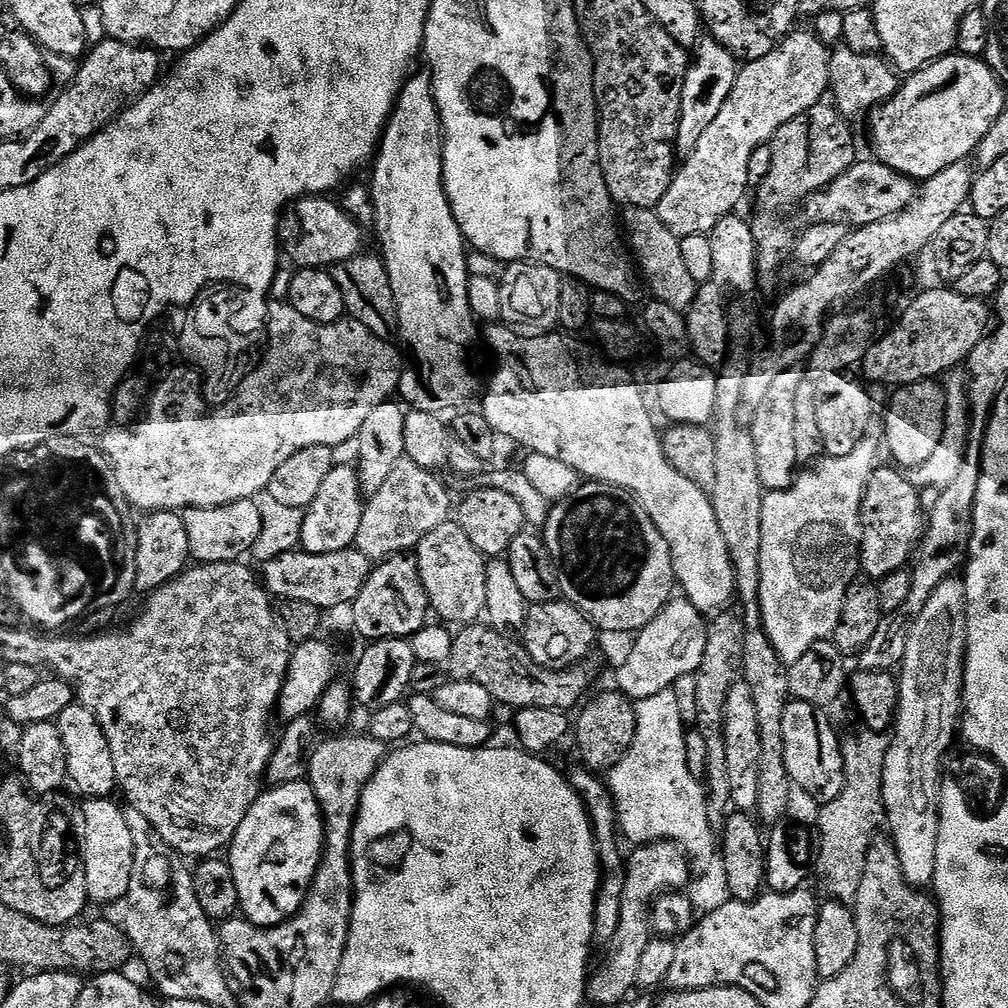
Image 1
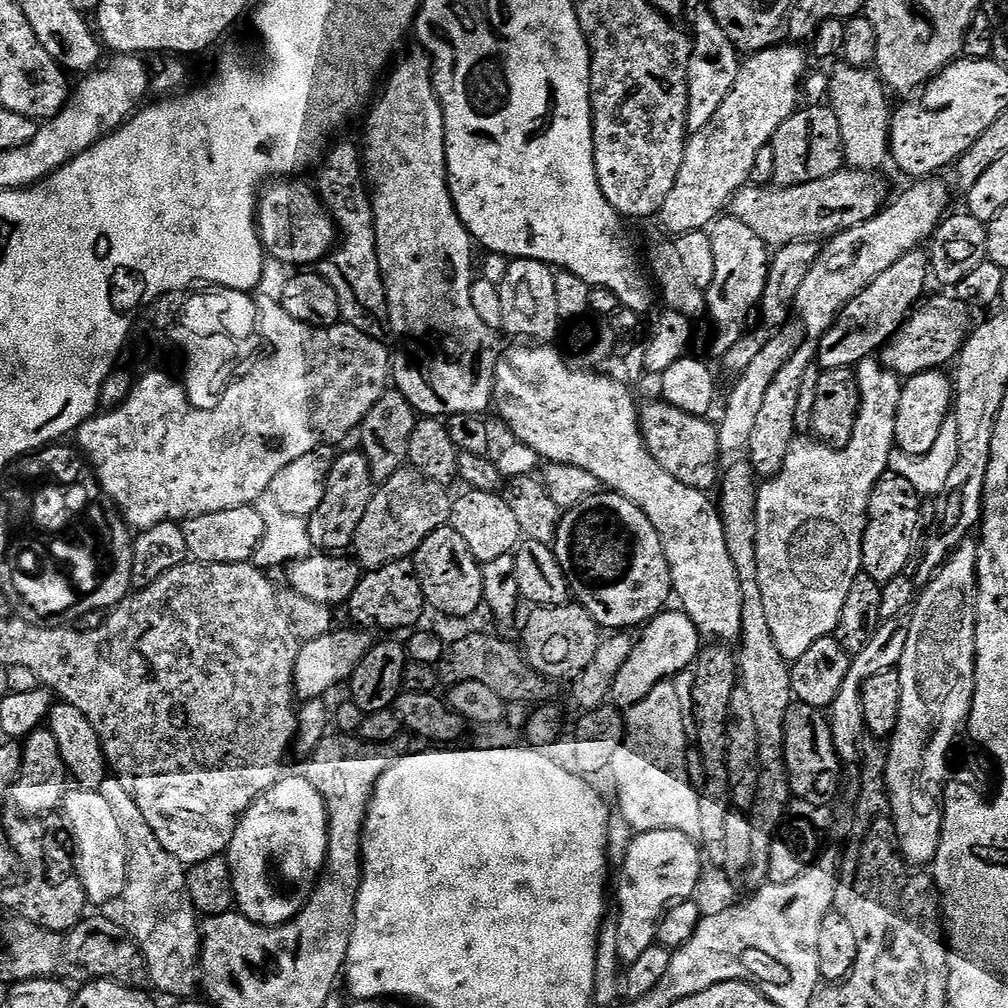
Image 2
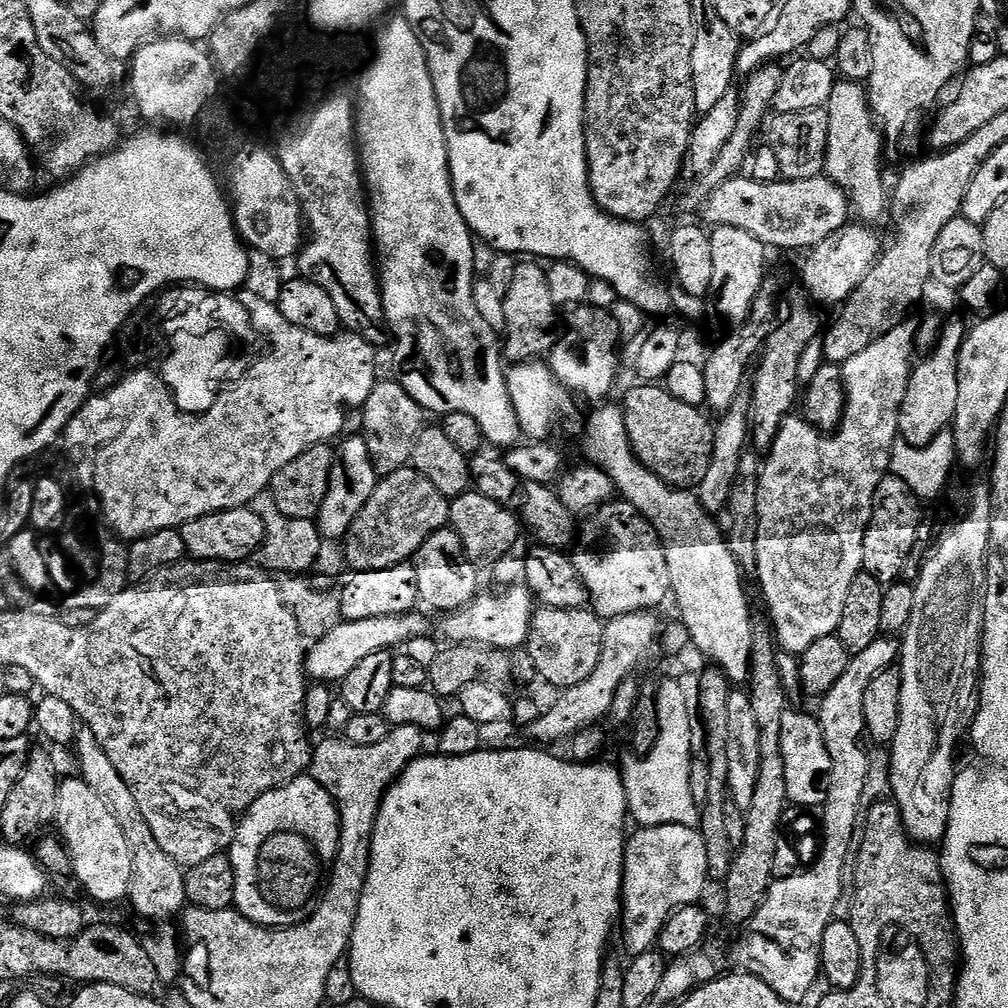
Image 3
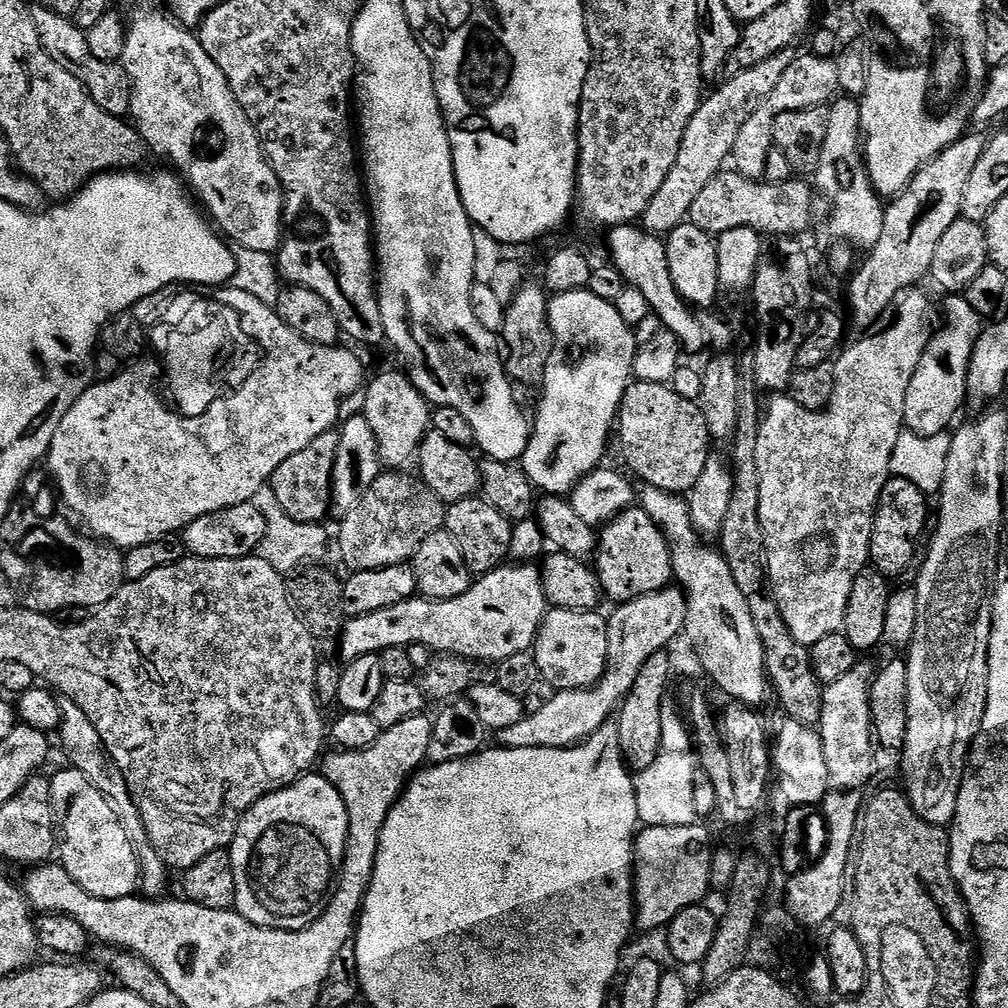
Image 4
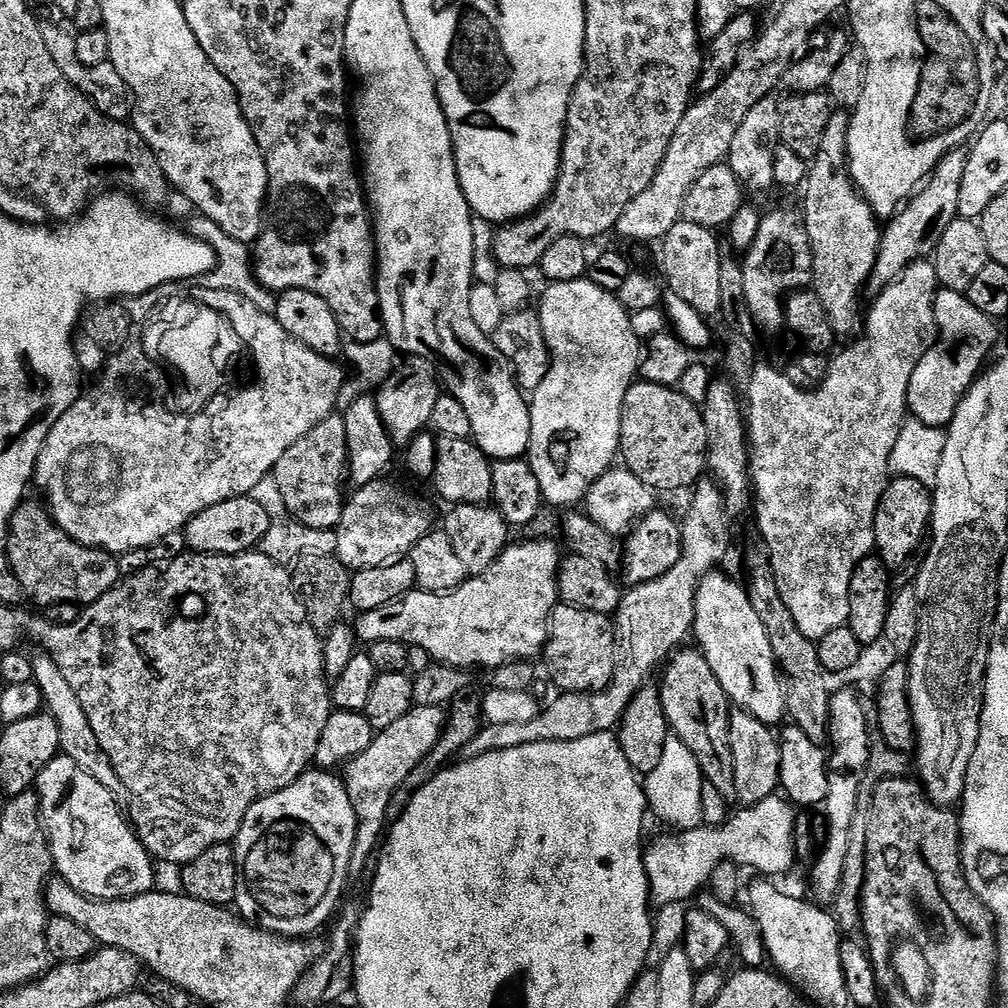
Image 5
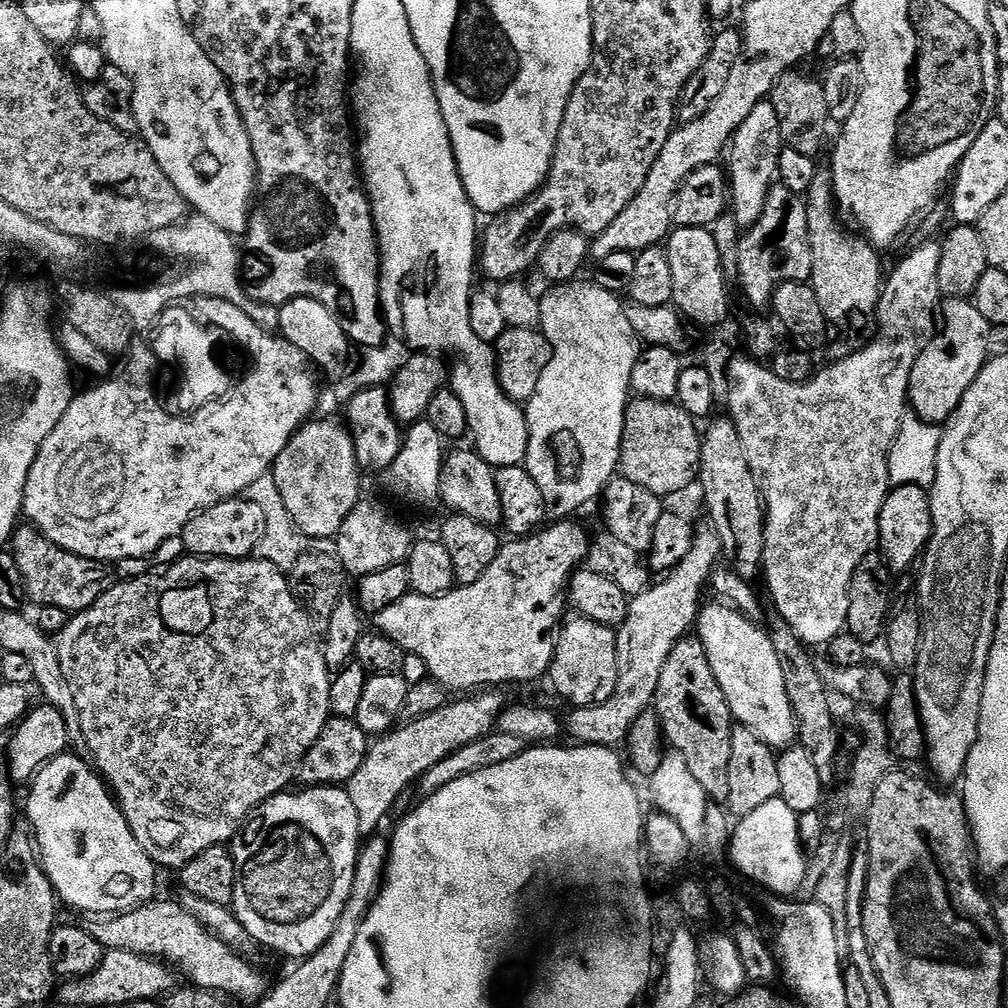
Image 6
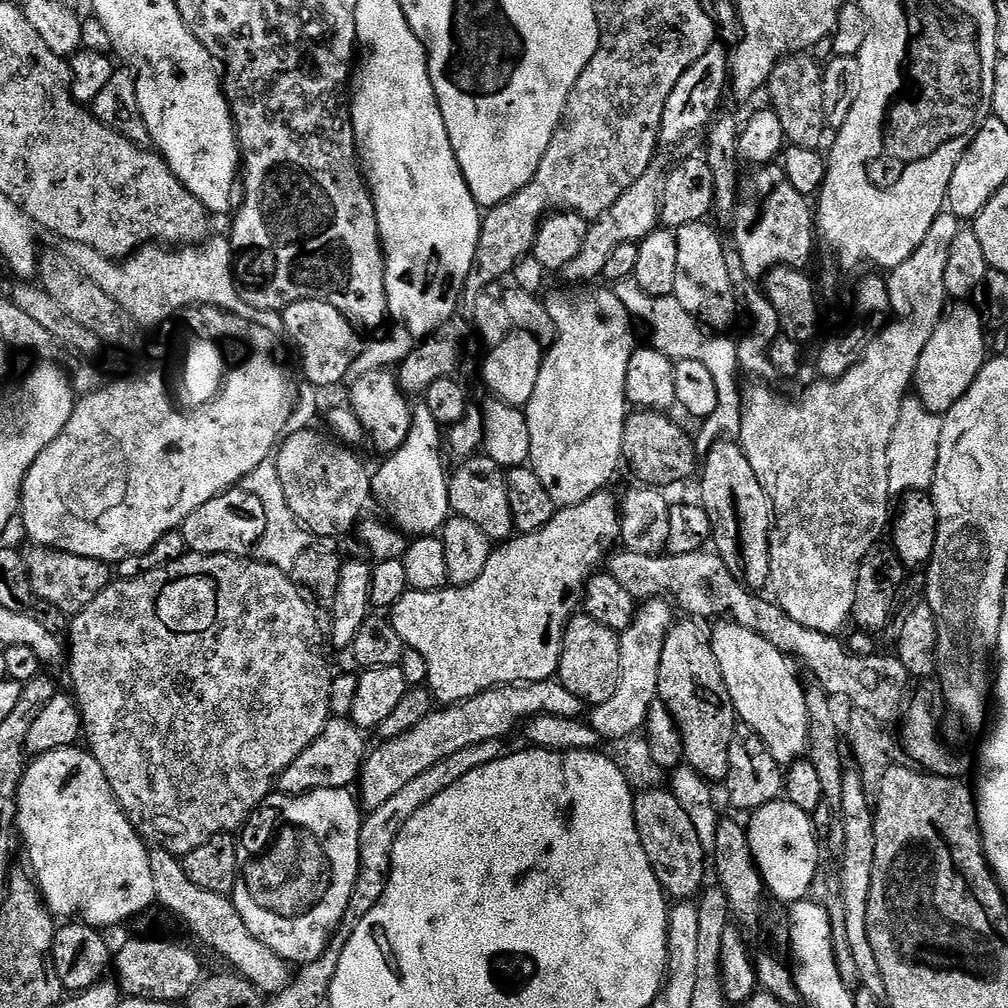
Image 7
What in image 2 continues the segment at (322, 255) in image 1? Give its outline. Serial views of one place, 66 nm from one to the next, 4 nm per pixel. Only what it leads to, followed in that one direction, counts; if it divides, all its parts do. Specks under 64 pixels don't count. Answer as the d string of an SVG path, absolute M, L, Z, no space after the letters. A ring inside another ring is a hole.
M280 178L261 191L256 209L256 227L260 230L264 251L271 259L273 256L284 264L316 266L338 243L336 222L309 185L308 189L304 184L292 183L296 182Z

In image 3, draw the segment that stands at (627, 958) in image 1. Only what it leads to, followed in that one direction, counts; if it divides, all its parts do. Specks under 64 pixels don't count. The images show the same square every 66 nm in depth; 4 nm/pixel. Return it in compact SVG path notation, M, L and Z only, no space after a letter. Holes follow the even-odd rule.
M663 824L662 826L643 826L635 829L637 832L627 837L624 848L624 895L622 897L622 928L624 924L624 948L628 951L629 957L637 956L643 952L653 951L657 947L662 930L666 926L666 922L671 918L672 914L684 908L687 904L699 905L704 899L705 888L710 884L709 869L707 864L707 848L706 842L703 841L703 834L699 827L691 828L690 826L678 826L677 824Z

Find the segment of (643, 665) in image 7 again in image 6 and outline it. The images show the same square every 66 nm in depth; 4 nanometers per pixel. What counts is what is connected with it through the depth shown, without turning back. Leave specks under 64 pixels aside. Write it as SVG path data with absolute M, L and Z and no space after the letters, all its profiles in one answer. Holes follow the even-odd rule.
M711 526L697 527L692 537L690 554L686 554L686 558L682 558L680 565L671 569L661 579L665 579L661 584L653 583L642 594L629 599L628 613L616 633L616 645L618 646L616 693L601 704L586 704L571 709L572 713L569 714L568 720L566 716L566 732L567 735L569 732L576 739L573 741L580 744L603 744L605 746L620 746L627 741L631 724L653 705L655 692L658 690L658 680L662 678L662 666L666 666L666 658L670 658L670 650L674 650L676 643L693 631L696 617L699 616L702 607L700 587L703 584L705 587L710 575L717 567L715 564L720 560L720 551L722 551L720 535L716 533L715 528Z

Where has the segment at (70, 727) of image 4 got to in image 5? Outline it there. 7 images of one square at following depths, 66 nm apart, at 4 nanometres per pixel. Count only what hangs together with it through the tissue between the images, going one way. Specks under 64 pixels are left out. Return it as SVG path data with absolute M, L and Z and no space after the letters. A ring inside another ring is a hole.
M39 655L32 656L34 666L32 678L40 688L46 712L57 720L61 749L76 748L74 758L78 762L78 766L82 766L91 776L98 778L98 782L102 782L102 786L106 786L106 790L110 790L114 794L123 793L124 787L106 750L102 750L102 746L98 746L98 738L94 738L94 730L90 730L90 718L86 718L86 710L82 710L82 702L78 702L78 694L74 694L74 686L70 686L70 682L66 682L62 670L58 670L58 662L54 662L52 656Z

